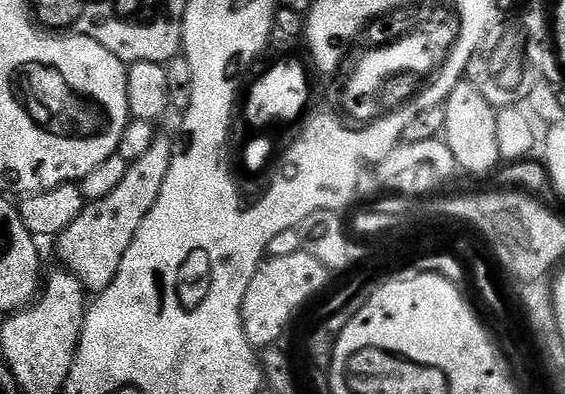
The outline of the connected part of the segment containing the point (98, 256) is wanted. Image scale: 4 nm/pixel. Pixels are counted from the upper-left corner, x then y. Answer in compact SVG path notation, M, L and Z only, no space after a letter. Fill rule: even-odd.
M154 136L151 147L147 147L142 157L126 168L119 187L103 199L88 202L79 219L57 234L55 244L65 264L62 266L73 273L90 294L102 293L111 287L115 275L119 275L119 263L123 263L123 255L127 255L127 247L131 247L131 239L135 239L139 223L147 219L151 207L155 207L155 199L159 199L159 191L163 191L174 152L175 146L167 138Z

